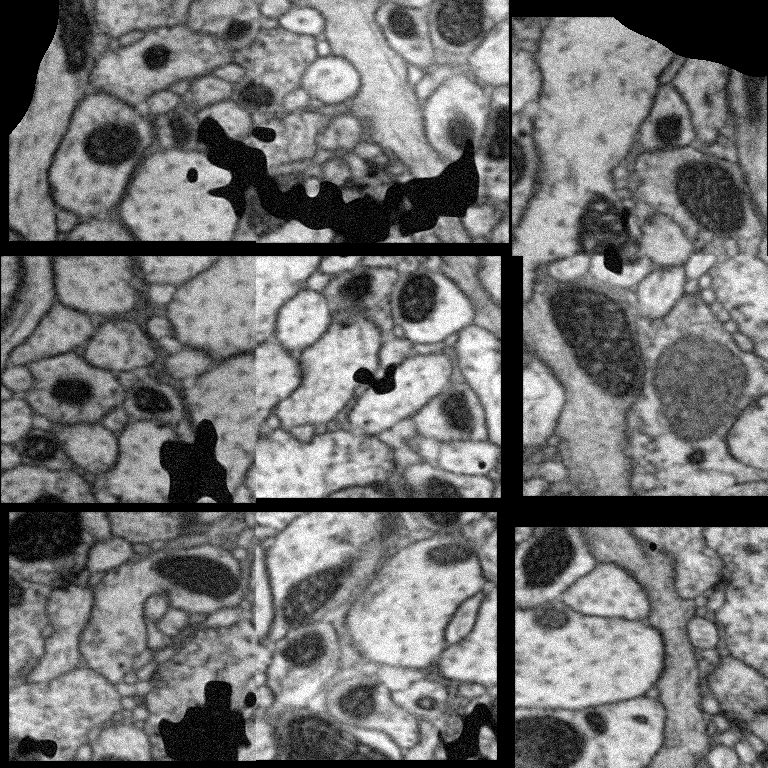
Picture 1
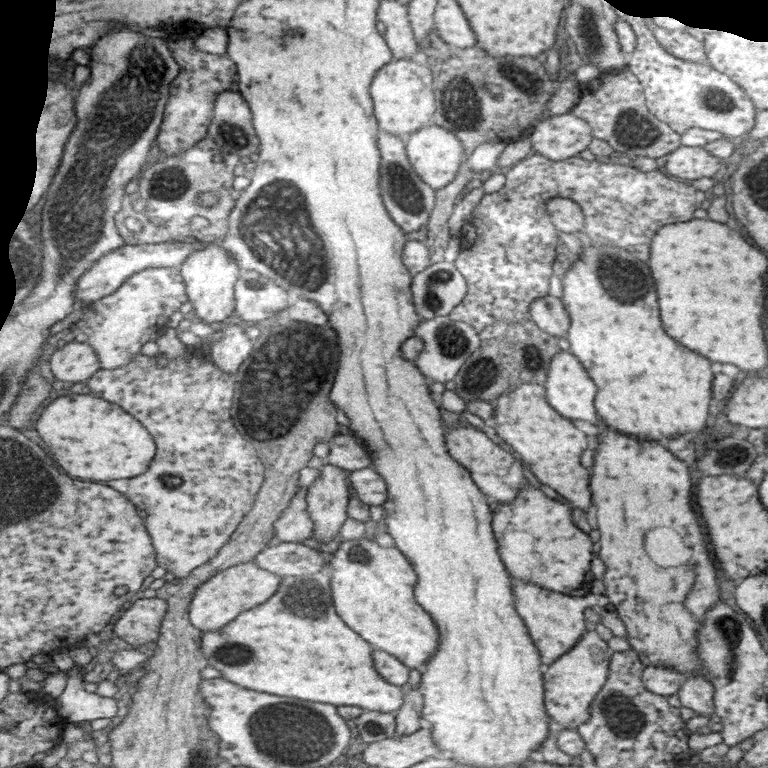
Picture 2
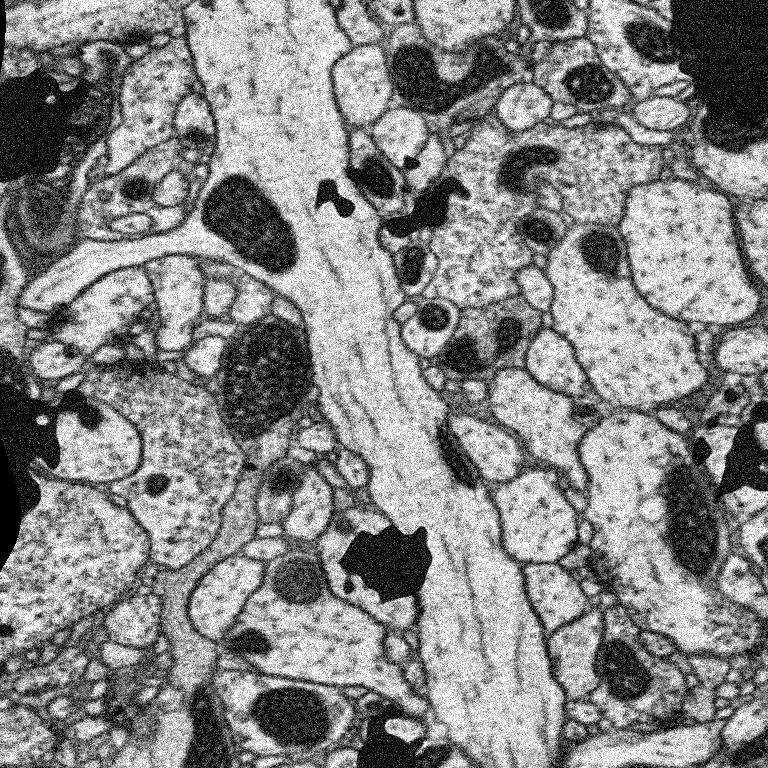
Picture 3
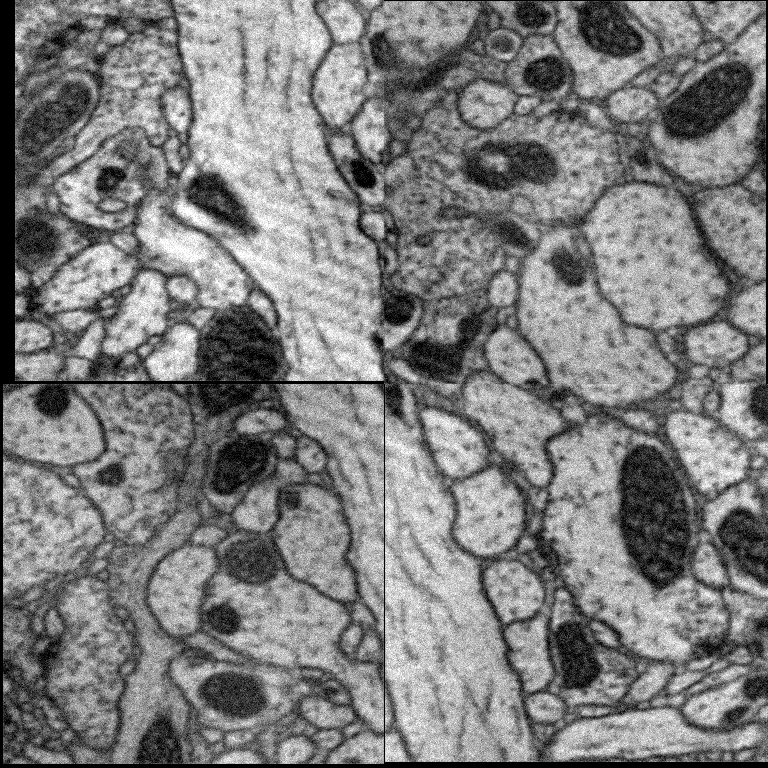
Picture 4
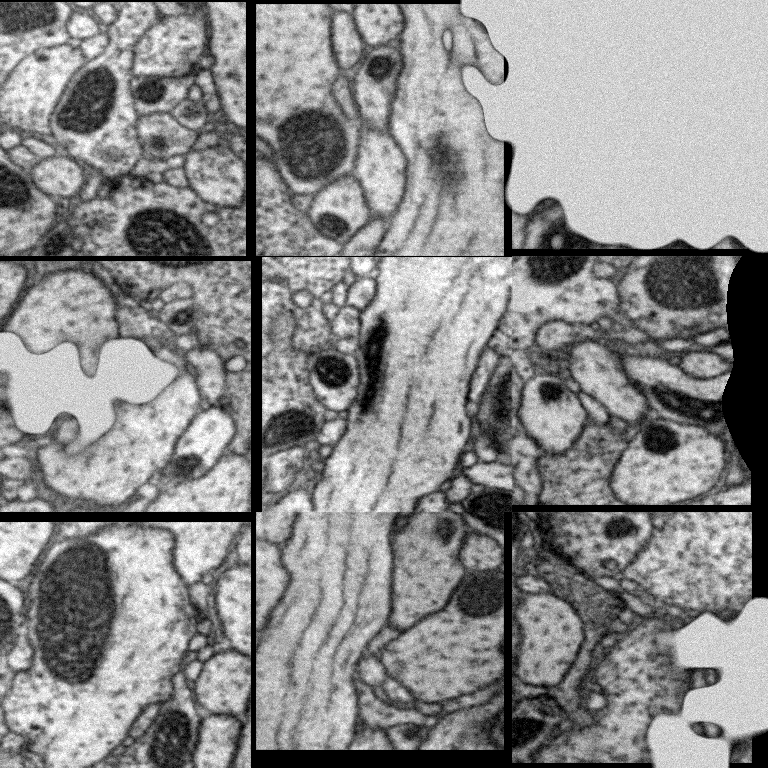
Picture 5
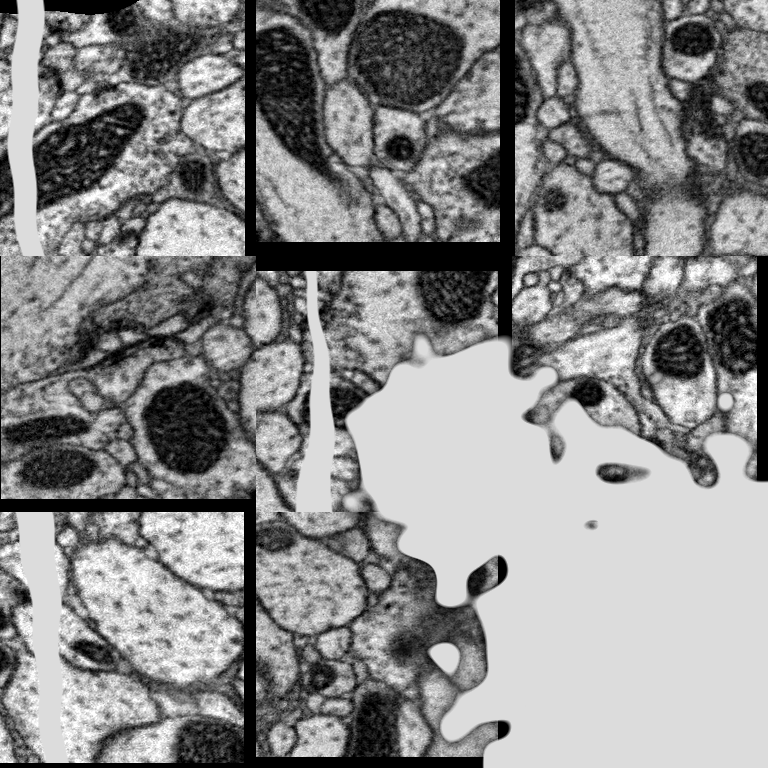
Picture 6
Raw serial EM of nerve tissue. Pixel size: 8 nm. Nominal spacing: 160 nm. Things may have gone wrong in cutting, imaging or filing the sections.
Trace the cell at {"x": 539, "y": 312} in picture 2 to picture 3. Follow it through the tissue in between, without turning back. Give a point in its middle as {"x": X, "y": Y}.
{"x": 538, "y": 290}

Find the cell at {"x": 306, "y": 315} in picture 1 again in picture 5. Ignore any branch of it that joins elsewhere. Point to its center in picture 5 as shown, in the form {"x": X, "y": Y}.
{"x": 197, "y": 450}

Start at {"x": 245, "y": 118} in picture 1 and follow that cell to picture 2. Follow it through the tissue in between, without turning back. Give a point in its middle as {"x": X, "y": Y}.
{"x": 686, "y": 163}

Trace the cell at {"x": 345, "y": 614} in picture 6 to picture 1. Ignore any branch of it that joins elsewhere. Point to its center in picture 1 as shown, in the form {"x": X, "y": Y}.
{"x": 554, "y": 659}

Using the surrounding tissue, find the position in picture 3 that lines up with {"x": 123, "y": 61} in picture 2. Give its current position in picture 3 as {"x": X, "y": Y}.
{"x": 76, "y": 60}

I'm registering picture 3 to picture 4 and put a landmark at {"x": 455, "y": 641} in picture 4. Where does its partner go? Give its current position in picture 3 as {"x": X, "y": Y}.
{"x": 502, "y": 657}

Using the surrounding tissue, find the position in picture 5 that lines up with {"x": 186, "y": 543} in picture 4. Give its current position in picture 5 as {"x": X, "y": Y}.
{"x": 541, "y": 585}

